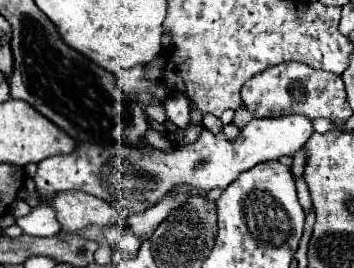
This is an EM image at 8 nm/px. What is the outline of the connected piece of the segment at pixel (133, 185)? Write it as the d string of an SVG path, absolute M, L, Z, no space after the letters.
M293 115L281 119L251 119L233 141L225 139L223 131L211 133L209 129L203 129L195 143L179 147L173 145L171 151L161 151L147 143L77 143L73 153L53 155L39 163L39 169L33 177L39 205L33 209L33 213L19 217L17 225L23 229L23 233L29 235L57 235L61 227L55 219L55 209L47 201L49 197L55 197L65 191L83 191L107 201L117 211L127 209L129 215L137 215L159 203L169 191L179 189L181 185L199 193L211 189L225 189L243 171L249 171L261 161L273 161L283 155L295 155L295 151L301 149L311 135L311 119Z

